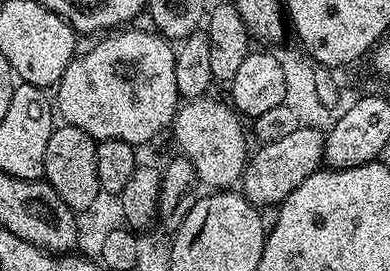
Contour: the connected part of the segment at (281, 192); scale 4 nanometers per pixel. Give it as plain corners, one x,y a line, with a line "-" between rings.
302,126
286,138
269,144
261,143
256,148
257,152
253,151
247,157
242,177
242,195
261,210
281,204
291,192
302,186
302,182
306,182
306,178
310,178
310,174
321,171
324,137
325,133
319,127

